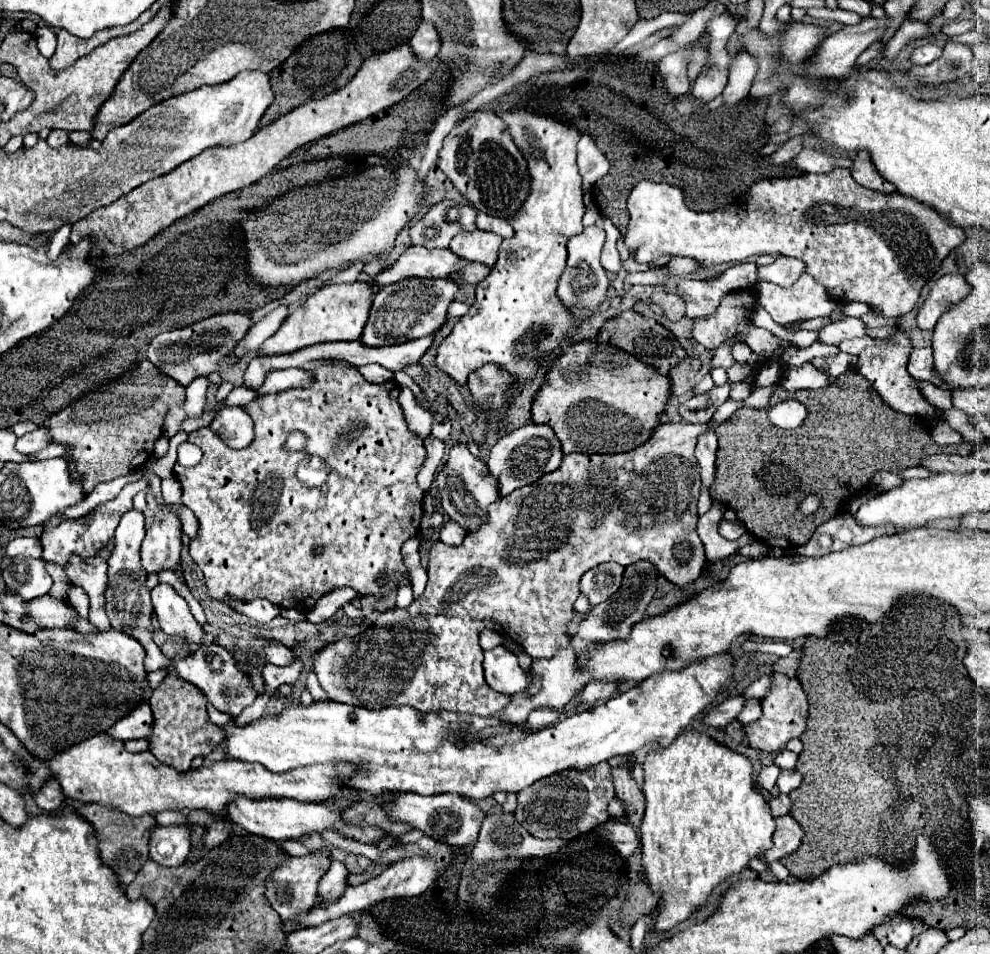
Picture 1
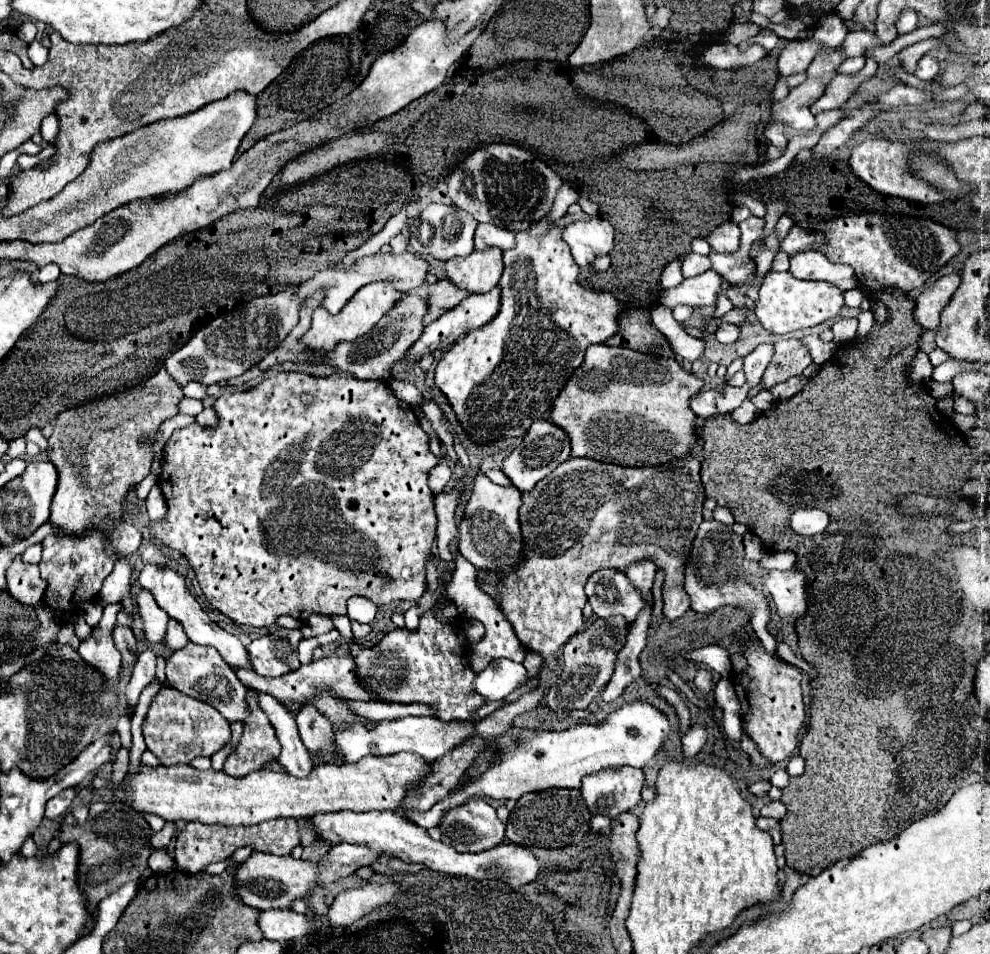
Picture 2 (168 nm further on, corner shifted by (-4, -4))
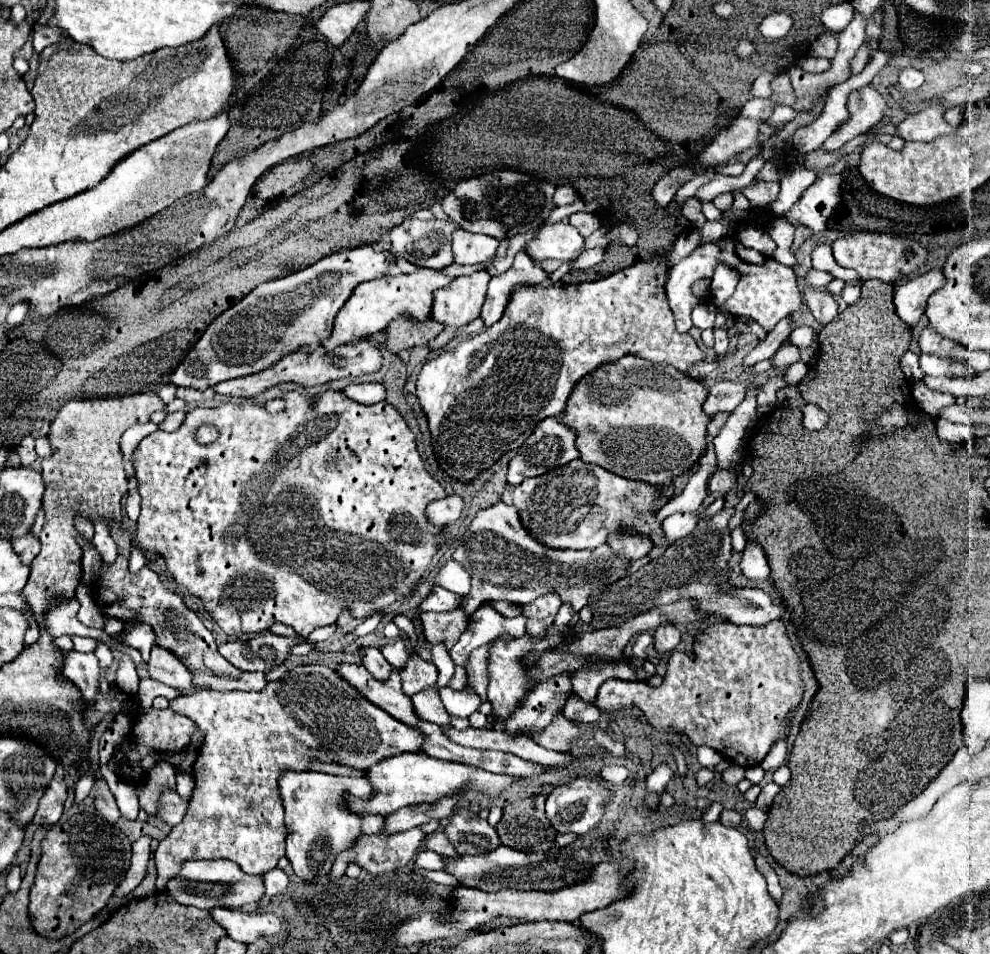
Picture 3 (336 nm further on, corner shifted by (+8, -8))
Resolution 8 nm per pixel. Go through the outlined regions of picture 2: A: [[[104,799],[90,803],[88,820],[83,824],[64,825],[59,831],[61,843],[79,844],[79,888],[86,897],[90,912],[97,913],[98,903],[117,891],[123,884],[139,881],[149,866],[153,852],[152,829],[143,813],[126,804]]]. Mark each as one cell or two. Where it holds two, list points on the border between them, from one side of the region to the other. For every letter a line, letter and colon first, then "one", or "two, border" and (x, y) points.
A: one

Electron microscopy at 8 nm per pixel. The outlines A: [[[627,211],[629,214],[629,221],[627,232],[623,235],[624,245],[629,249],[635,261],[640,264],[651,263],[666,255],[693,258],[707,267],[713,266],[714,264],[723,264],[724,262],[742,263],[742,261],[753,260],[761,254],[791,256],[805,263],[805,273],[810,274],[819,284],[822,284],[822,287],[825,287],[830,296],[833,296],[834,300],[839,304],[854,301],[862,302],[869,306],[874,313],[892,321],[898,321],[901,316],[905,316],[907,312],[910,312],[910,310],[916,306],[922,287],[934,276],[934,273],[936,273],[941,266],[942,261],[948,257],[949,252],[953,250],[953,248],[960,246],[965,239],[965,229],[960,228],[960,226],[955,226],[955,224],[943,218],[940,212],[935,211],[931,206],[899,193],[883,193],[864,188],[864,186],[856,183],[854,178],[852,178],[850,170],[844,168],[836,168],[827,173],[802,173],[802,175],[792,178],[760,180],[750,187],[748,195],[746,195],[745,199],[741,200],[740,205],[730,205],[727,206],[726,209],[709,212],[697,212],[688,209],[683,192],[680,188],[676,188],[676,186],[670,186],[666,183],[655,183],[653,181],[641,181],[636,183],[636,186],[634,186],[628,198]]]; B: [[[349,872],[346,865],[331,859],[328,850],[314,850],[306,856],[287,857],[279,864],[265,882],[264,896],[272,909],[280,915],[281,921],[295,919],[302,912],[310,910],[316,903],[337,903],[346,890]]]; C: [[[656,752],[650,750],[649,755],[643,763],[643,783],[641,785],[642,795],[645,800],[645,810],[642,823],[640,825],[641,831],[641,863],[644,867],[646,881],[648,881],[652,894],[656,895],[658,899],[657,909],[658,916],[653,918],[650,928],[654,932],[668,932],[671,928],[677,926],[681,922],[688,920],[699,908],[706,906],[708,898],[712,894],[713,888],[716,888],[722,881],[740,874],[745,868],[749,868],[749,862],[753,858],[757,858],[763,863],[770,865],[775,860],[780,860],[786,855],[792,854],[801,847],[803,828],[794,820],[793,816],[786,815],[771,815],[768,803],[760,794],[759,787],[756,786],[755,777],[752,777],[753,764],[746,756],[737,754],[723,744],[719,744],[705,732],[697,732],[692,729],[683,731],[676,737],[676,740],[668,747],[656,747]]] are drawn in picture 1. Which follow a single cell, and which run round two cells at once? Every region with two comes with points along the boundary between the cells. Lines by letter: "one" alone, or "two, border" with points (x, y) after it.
A: one
B: two, border (331, 859), (329, 867), (322, 874), (317, 884), (317, 902)
C: two, border (774, 816), (772, 842), (759, 858)

